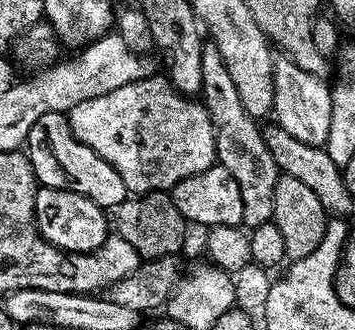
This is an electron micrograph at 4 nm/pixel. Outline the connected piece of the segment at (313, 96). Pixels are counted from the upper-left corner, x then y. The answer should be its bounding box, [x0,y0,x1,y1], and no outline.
[273,58,333,148]

